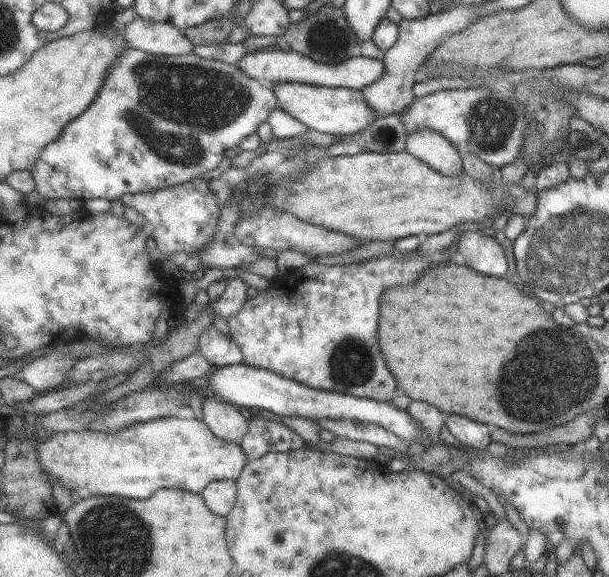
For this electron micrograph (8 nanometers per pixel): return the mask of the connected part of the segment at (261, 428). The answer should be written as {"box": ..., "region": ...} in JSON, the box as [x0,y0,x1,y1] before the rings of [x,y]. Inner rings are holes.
{"box":[240,416,306,460],"region":[[[251,416],[249,432],[240,445],[250,460],[265,457],[272,452],[292,452],[306,447],[306,442],[290,427],[280,421]]]}

